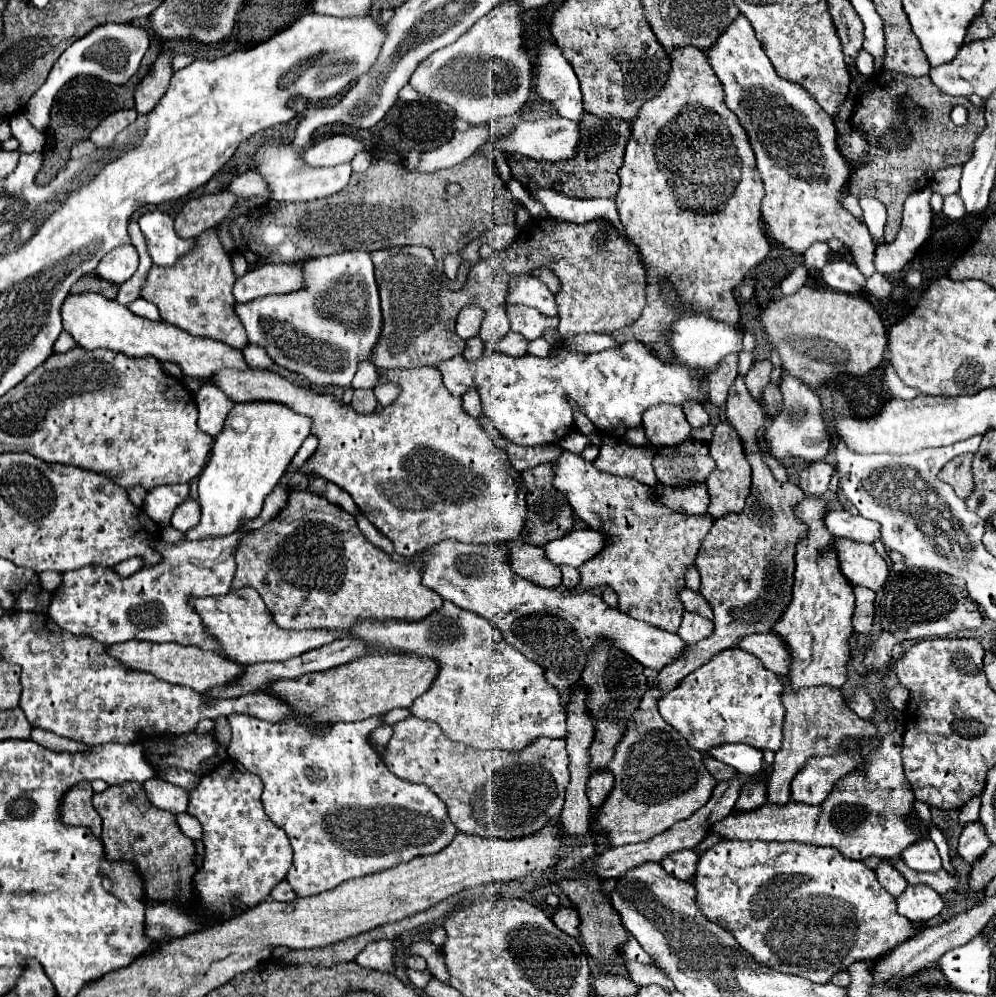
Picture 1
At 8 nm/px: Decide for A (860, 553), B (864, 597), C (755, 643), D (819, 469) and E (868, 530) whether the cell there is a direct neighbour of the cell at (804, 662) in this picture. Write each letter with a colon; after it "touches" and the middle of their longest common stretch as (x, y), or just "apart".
A: touches (838, 563)
B: touches (854, 609)
C: touches (786, 650)
D: touches (812, 495)
E: touches (825, 525)

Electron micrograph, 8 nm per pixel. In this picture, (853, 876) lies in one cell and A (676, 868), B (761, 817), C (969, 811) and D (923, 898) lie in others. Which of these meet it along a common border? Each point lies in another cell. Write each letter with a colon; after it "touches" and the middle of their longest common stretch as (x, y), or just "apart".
A: touches (696, 868)
B: touches (797, 841)
C: apart
D: touches (904, 915)

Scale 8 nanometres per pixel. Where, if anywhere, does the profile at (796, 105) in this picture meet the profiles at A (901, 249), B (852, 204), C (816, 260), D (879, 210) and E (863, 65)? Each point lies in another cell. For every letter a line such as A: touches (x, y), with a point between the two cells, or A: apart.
A: touches (874, 259)
B: touches (843, 205)
C: touches (813, 243)
D: touches (868, 230)
E: apart

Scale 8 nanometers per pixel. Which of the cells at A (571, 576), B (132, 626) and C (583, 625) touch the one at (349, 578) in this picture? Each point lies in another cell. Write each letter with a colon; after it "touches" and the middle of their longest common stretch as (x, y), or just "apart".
A: apart
B: touches (235, 559)
C: touches (423, 583)

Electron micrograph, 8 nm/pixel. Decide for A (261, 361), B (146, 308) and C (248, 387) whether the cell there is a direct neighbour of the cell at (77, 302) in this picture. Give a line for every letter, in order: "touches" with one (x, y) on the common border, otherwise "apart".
A: touches (244, 358)
B: touches (141, 316)
C: touches (227, 367)

